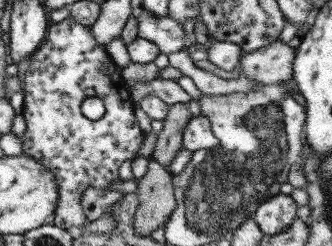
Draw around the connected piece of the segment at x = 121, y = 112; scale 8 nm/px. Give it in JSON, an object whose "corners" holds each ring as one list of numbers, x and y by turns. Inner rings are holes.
{"corners":[[69,16,58,24,51,24,47,39,30,57,30,67,23,79,24,108,22,110,28,129,20,141,23,154,38,160,54,172,57,184,60,186,60,201,53,214,52,223,65,230,73,226,89,228,89,225,85,224,87,218,81,204,83,192,87,188,114,190,109,188,109,184,119,180,121,164,137,156,137,150,143,146,143,138,145,138,145,133,135,118,136,102,133,100,131,91,127,91,127,81,124,79,122,69,113,62,105,47,97,43,93,28,75,21,76,18],[90,96,104,102,106,113,100,119,89,120,81,112,83,100,87,100]]}

